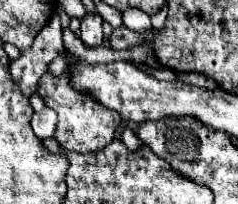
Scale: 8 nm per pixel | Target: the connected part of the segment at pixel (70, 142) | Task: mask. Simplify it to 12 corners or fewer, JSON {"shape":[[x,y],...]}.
{"shape":[[48,72],[38,94],[70,152],[104,150],[122,116]]}

